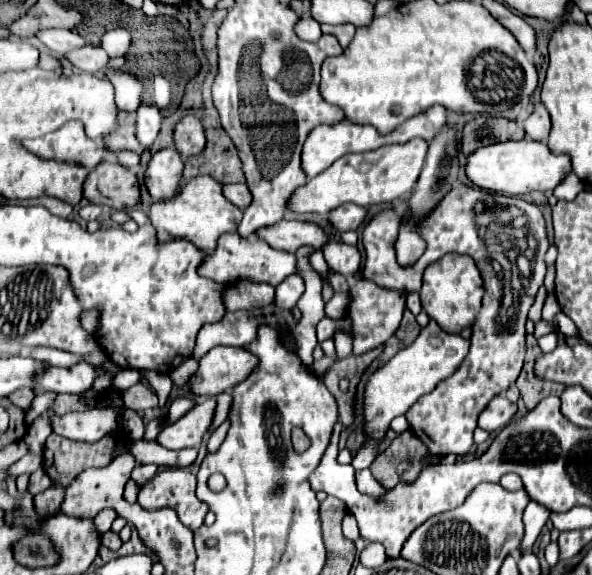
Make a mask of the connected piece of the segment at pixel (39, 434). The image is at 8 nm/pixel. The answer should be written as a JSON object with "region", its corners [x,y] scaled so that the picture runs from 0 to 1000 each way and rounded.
{"region":[[[74,720],[68,727],[57,730],[57,737],[47,744],[41,765],[47,769],[51,776],[51,786],[54,790],[71,790],[71,779],[74,779],[74,765],[88,755],[88,734],[84,734],[84,723]]]}

